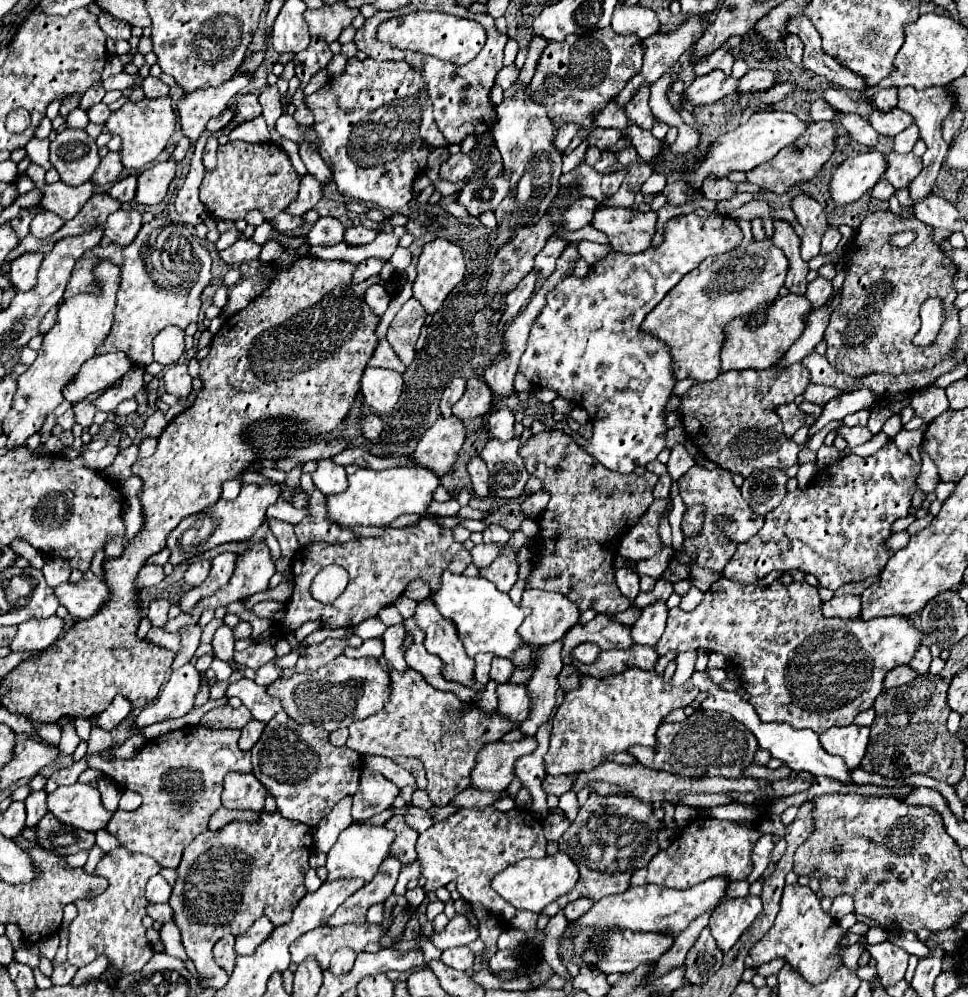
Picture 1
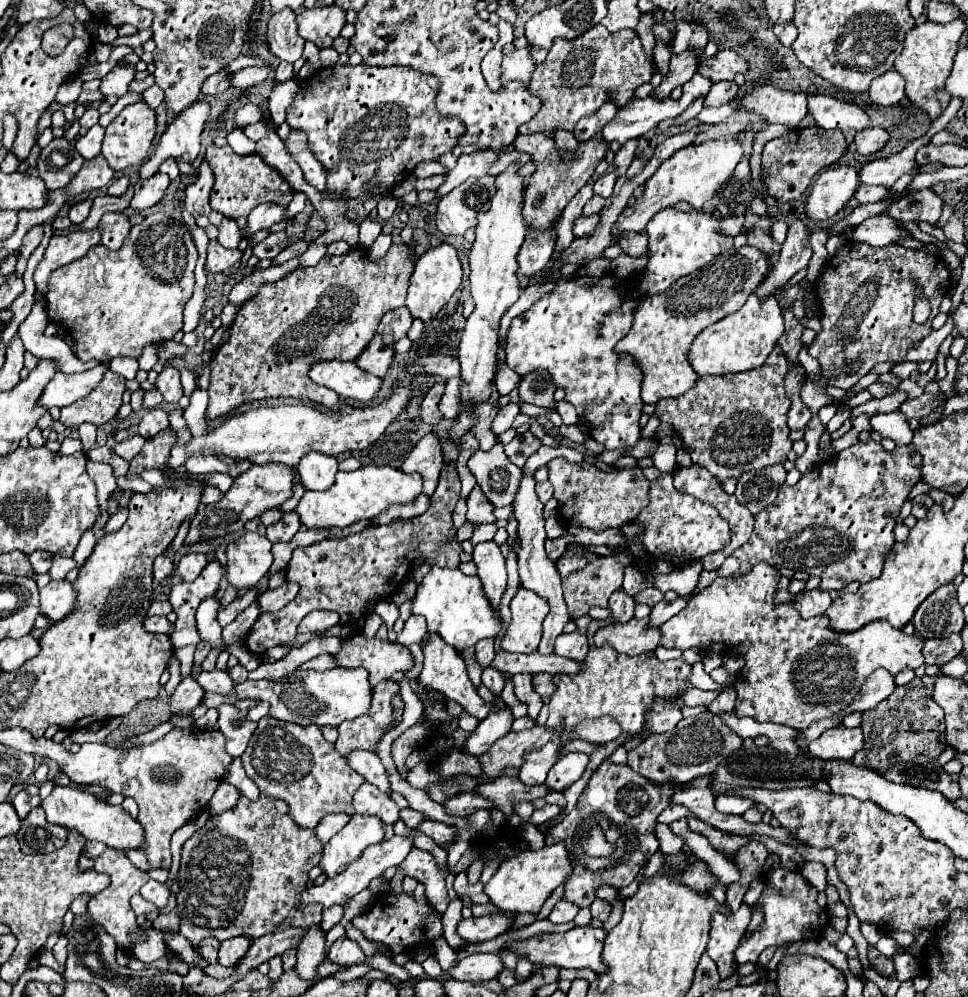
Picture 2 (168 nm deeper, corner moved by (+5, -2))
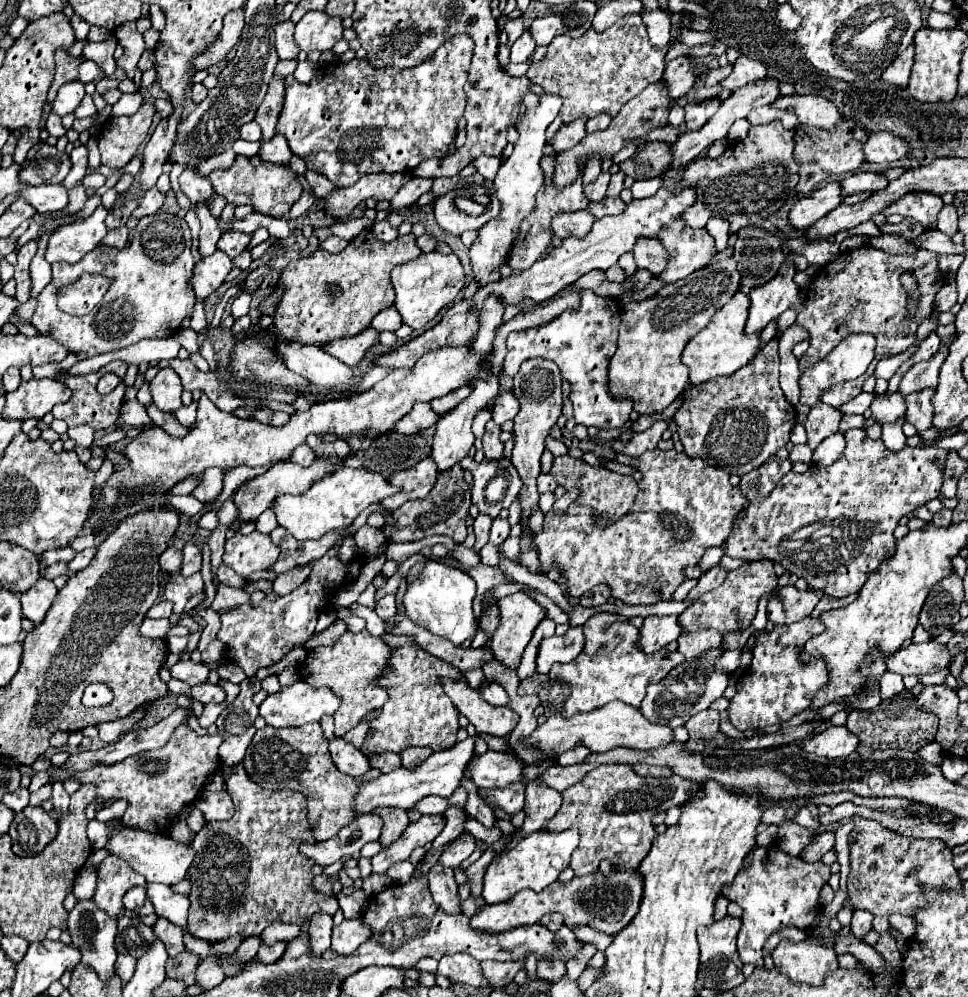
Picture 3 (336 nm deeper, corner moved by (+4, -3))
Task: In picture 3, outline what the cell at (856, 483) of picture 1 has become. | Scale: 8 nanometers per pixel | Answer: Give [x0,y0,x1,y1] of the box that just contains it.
[725,429,947,597]

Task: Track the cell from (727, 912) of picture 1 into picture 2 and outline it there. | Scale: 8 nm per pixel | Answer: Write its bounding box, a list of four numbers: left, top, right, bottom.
[706,904,752,980]

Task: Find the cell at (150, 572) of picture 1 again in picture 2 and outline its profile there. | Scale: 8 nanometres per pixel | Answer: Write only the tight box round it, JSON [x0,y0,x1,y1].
[154,554,174,582]

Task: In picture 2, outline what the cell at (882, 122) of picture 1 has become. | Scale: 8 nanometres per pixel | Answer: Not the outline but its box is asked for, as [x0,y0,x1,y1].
[808,96,870,130]

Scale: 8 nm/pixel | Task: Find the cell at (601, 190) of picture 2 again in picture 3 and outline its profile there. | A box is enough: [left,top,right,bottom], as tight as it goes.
[585,173,611,201]

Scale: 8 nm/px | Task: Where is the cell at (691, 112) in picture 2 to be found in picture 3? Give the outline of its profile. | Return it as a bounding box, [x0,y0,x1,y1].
[705,64,732,87]

